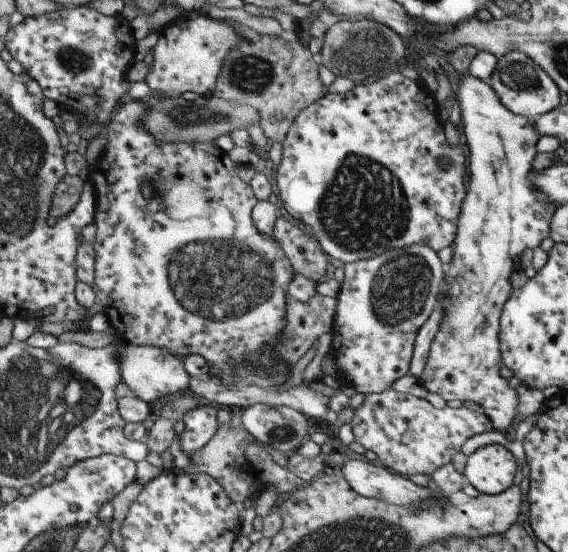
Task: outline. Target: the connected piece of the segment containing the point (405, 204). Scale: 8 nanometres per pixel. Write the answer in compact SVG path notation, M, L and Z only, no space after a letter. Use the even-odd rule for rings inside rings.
M398 71L389 72L387 76L377 79L374 83L357 84L352 91L345 94L328 92L323 98L300 112L287 138L282 142L282 159L277 167L277 188L283 214L310 229L320 241L324 251L344 264L378 257L388 250L402 249L415 244L427 245L434 251L442 251L445 247L451 247L456 239L463 203L467 199L466 171L469 171L469 155L465 144L452 147L448 143L444 127L445 124L439 117L434 96L425 84L419 79L412 80ZM442 157L450 159L450 163L444 167L440 165Z

